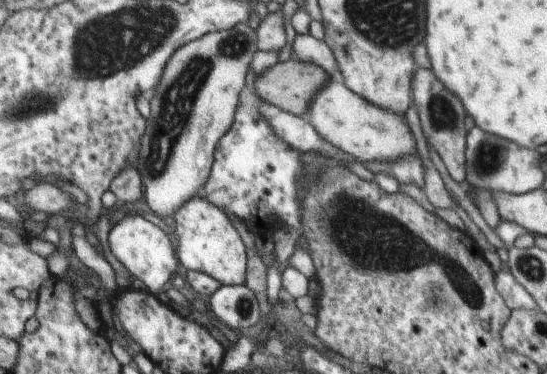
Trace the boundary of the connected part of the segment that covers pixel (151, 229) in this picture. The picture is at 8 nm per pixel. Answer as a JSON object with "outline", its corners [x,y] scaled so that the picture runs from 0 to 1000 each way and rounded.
{"outline":[[[234,575],[207,610],[199,628],[207,676],[227,703],[232,722],[256,746],[267,773],[282,786],[298,781],[313,746],[322,746],[329,698],[316,639],[302,612],[265,586],[260,575]]]}

